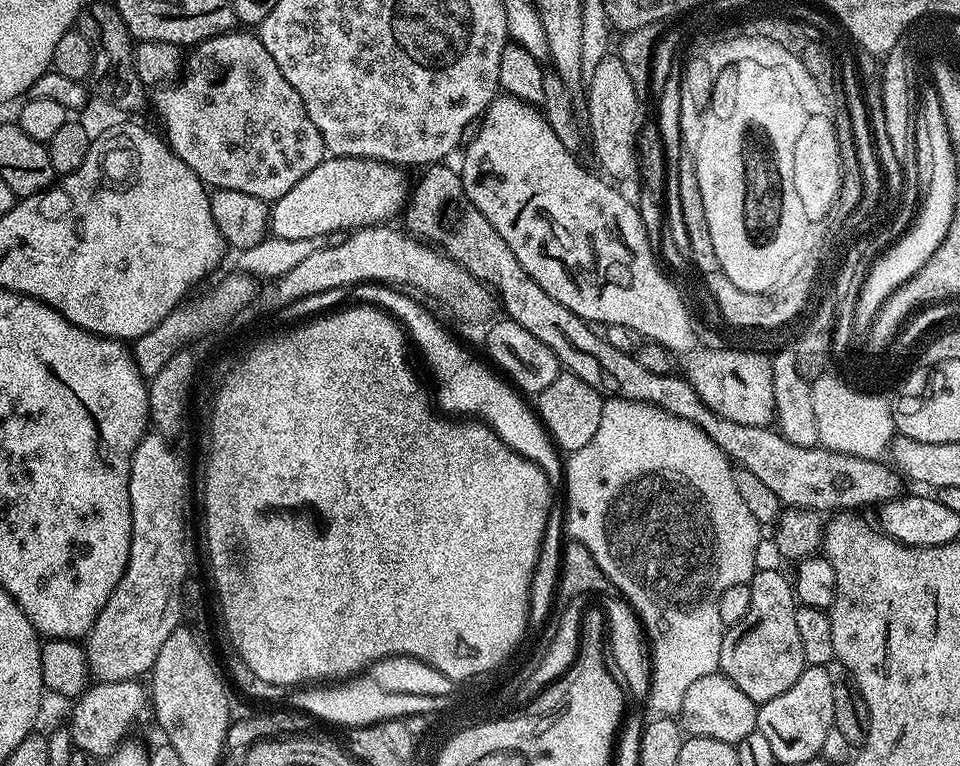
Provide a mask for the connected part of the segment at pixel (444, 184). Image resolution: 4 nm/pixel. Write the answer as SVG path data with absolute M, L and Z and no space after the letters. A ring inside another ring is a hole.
M448 166L425 167L423 169L424 177L417 184L415 181L411 185L408 203L402 209L402 221L404 220L405 224L403 227L411 235L423 238L427 243L435 246L451 260L457 260L475 280L491 289L498 297L499 303L500 300L504 303L504 308L508 311L505 312L507 319L525 327L526 330L534 334L535 338L538 338L538 342L550 346L550 350L558 358L563 371L582 378L582 382L586 382L586 386L594 386L594 390L598 390L605 398L653 404L666 414L674 414L674 418L682 418L701 428L723 450L724 455L732 461L733 465L750 470L750 474L759 478L762 486L766 486L766 490L774 490L781 505L789 508L807 509L821 514L839 514L849 510L864 510L860 508L866 507L867 504L879 506L887 500L900 499L902 495L901 477L891 467L888 467L889 469L883 468L883 463L875 460L842 454L829 448L794 446L785 436L780 435L779 431L773 430L771 427L758 428L730 422L730 418L722 418L718 414L714 414L710 410L710 406L706 406L706 402L702 402L702 398L698 398L691 380L683 375L672 376L673 374L668 372L654 374L650 370L646 370L646 366L639 364L633 353L614 350L614 346L610 346L610 342L598 338L589 321L574 314L566 306L562 306L562 302L550 298L550 294L546 294L546 290L542 290L542 286L538 286L538 282L534 282L534 278L530 278L530 274L526 274L526 270L522 270L522 262L518 262L518 258L514 258L514 250L510 250L510 246L506 246L502 234L498 234L498 230L494 230L494 226L490 226L490 222L482 214L482 210L478 210L469 200L461 198L464 194L464 183L460 181L459 171L452 169L451 172L450 169L444 167Z

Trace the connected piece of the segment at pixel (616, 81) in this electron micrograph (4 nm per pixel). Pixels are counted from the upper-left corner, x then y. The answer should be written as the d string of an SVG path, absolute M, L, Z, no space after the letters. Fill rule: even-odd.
M612 54L612 56L604 56L600 61L597 62L596 65L591 65L590 75L586 80L586 92L588 88L588 128L592 131L592 148L596 151L596 160L598 163L604 167L603 175L607 177L609 181L615 182L617 185L625 186L624 184L628 184L631 180L635 181L638 176L638 161L636 159L636 138L640 134L640 127L646 123L646 116L644 116L644 108L642 105L641 96L636 93L634 90L634 82L630 82L630 74L626 74L626 66L622 66L622 62L620 61L619 55Z

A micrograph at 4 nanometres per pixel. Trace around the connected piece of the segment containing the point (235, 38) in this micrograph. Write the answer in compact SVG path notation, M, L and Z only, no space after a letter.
M251 31L224 32L195 45L189 56L187 53L179 79L157 87L153 96L151 93L150 104L156 107L168 147L205 185L213 189L242 190L242 194L254 194L254 198L275 202L294 182L302 182L314 166L325 160L326 149L318 126L310 122L306 106L302 106L302 98L298 98L298 90L286 82L282 70L278 70L278 62L270 58L270 50L262 46L259 35L252 33L251 36L248 32Z

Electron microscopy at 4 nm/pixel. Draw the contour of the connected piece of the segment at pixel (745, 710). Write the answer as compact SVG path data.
M715 671L706 674L706 678L698 678L698 682L691 684L690 690L686 690L678 720L688 736L718 738L718 742L736 745L742 742L742 738L746 738L746 734L757 731L757 711L758 705L746 698L746 694L742 694L742 690L738 690L738 686L730 682L730 678Z

